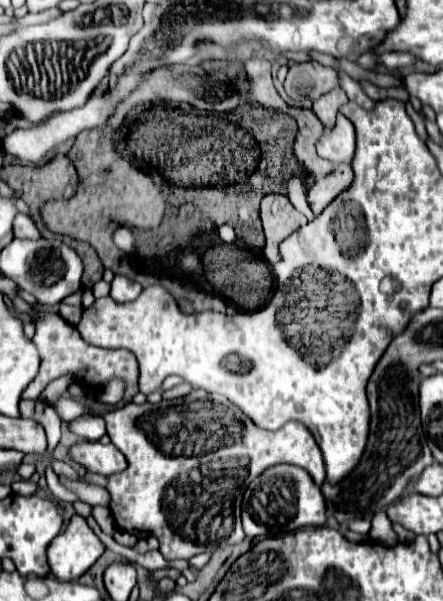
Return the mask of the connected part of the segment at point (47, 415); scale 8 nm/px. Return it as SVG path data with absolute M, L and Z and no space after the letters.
M22 400L20 414L22 418L32 418L44 426L46 438L48 438L48 456L50 456L50 462L54 462L52 450L60 440L60 418L56 410L50 404L44 404L42 400Z

